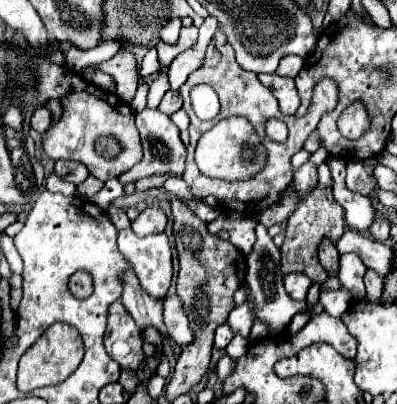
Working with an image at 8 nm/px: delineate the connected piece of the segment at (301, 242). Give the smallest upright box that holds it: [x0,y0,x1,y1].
[281,163,345,283]

